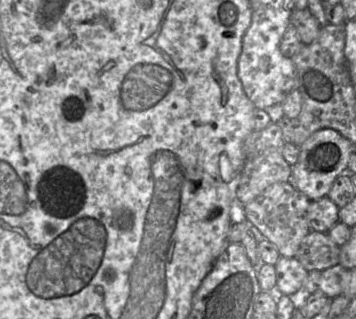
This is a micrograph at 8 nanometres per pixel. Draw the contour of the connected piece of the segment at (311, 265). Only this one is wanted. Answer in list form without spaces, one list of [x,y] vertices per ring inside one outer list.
[[[310,231],[302,240],[295,258],[307,272],[325,270],[339,264],[340,247],[327,233]]]

